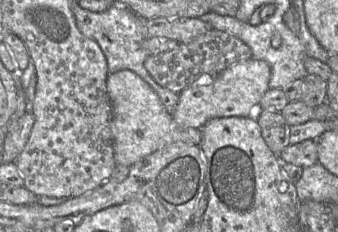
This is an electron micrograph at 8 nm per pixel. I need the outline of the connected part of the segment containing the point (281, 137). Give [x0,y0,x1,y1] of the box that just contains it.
[258,111,290,157]

